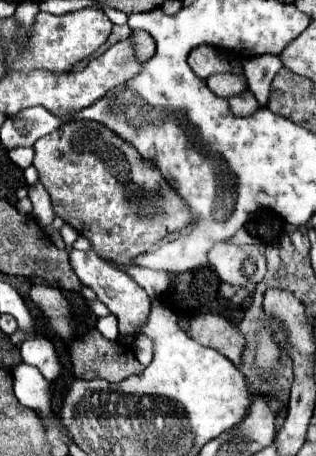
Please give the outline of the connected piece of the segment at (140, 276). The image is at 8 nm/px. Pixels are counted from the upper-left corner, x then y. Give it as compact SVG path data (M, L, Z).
M134 265L134 267L120 267L120 269L124 269L128 275L132 275L132 279L142 289L146 289L146 293L152 299L154 305L160 303L158 295L164 293L168 289L168 285L170 285L170 279L168 279L168 275L164 271L154 271L154 269L146 269L146 267L138 267L138 265Z

